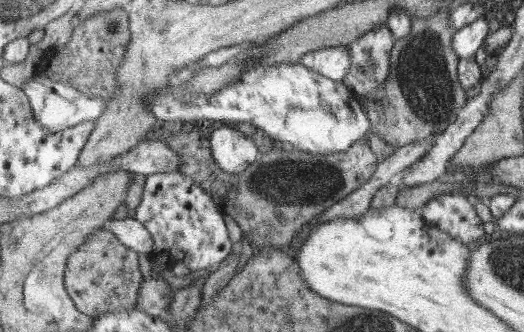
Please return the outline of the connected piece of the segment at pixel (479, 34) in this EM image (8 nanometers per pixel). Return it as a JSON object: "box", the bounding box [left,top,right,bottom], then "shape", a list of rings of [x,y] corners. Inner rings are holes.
{"box":[453,17,496,59],"shape":[[[481,17],[463,30],[455,32],[453,47],[458,58],[473,59],[480,48],[485,44],[486,38],[496,27],[495,23]]]}

